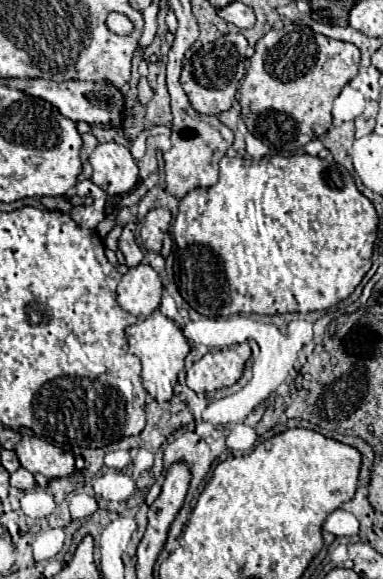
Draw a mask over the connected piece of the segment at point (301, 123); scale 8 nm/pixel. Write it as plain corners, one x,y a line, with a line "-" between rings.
291,25
283,29
271,29
269,33
265,33
257,41
255,53
249,61
251,65
247,69
239,97
241,119
247,125
249,133
265,141
265,145
281,151
281,149
297,149
329,131
333,123
331,117
333,101
341,93
341,89
357,75
359,49
353,43
329,39
321,33
315,33
309,27

